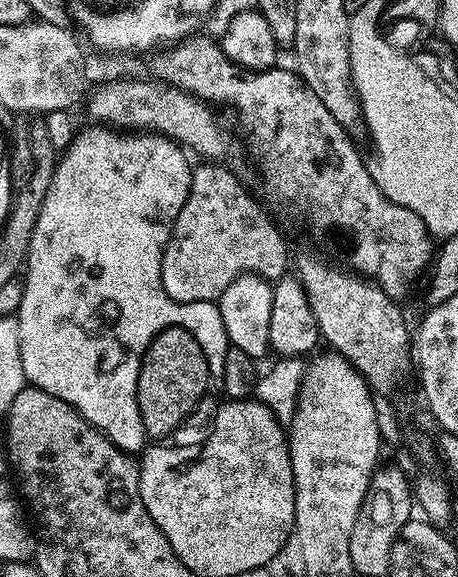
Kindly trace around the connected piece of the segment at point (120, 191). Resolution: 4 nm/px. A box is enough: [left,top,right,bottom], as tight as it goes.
[18,125,230,453]

